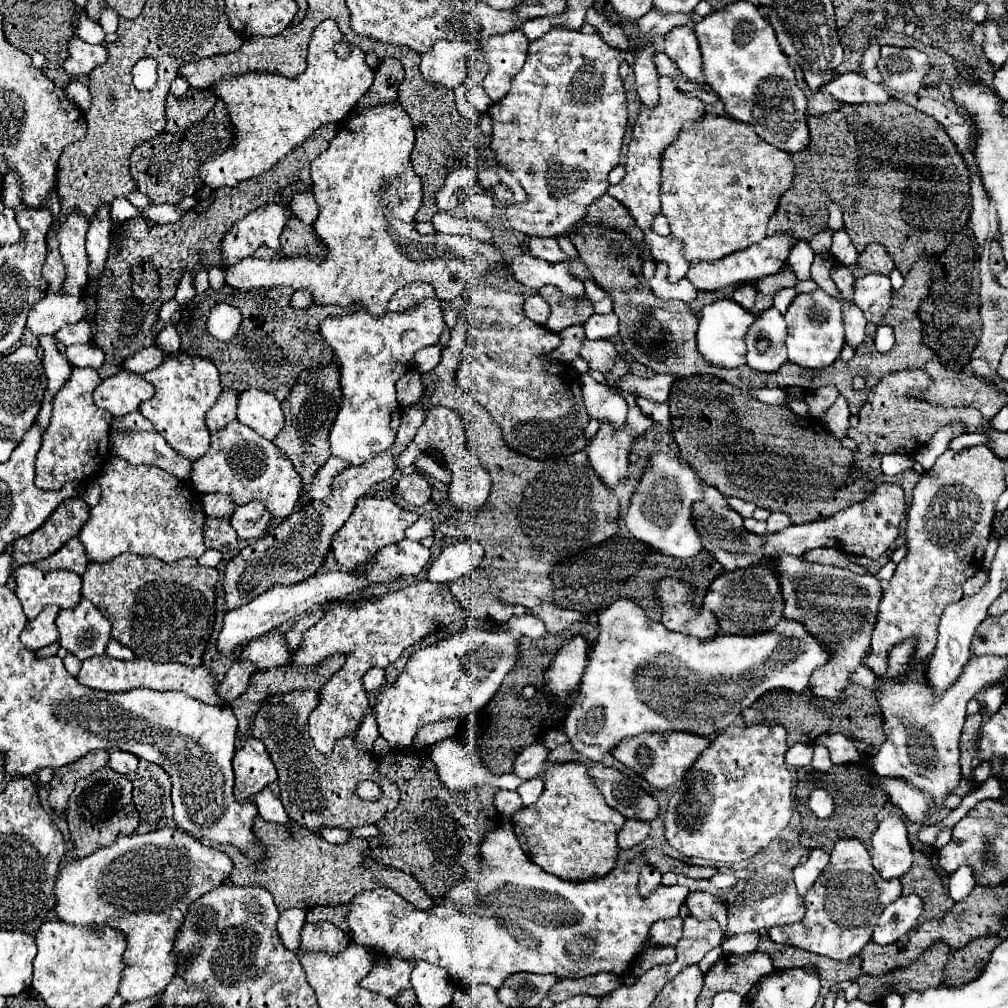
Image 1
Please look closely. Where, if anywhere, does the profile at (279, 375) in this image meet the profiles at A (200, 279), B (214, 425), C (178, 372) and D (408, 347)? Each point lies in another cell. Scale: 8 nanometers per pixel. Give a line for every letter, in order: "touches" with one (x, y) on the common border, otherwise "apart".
A: touches (202, 292)
B: touches (231, 388)
C: touches (207, 359)
D: touches (323, 336)

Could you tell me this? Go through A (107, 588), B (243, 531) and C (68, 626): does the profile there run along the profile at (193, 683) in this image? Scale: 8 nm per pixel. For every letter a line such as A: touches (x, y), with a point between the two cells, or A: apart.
A: touches (169, 661)
B: apart
C: touches (93, 656)

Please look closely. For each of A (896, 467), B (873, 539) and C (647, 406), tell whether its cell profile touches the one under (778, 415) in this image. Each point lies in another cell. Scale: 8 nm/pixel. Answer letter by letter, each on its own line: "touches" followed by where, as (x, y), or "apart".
A: touches (897, 474)
B: touches (860, 500)
C: touches (669, 415)

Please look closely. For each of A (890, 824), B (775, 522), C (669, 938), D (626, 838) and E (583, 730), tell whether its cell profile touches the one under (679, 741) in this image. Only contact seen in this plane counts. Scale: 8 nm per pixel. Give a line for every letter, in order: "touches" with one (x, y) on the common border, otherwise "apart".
A: apart
B: apart
C: apart
D: apart
E: touches (661, 732)

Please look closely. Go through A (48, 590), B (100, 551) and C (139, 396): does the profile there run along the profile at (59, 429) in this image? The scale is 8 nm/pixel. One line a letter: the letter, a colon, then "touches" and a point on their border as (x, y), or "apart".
A: apart
B: touches (103, 466)
C: touches (97, 404)

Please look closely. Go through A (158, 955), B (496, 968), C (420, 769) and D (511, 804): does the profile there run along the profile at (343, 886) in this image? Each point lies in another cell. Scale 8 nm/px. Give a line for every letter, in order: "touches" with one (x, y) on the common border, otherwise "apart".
A: touches (228, 856)
B: touches (394, 892)
C: touches (396, 868)
D: apart

